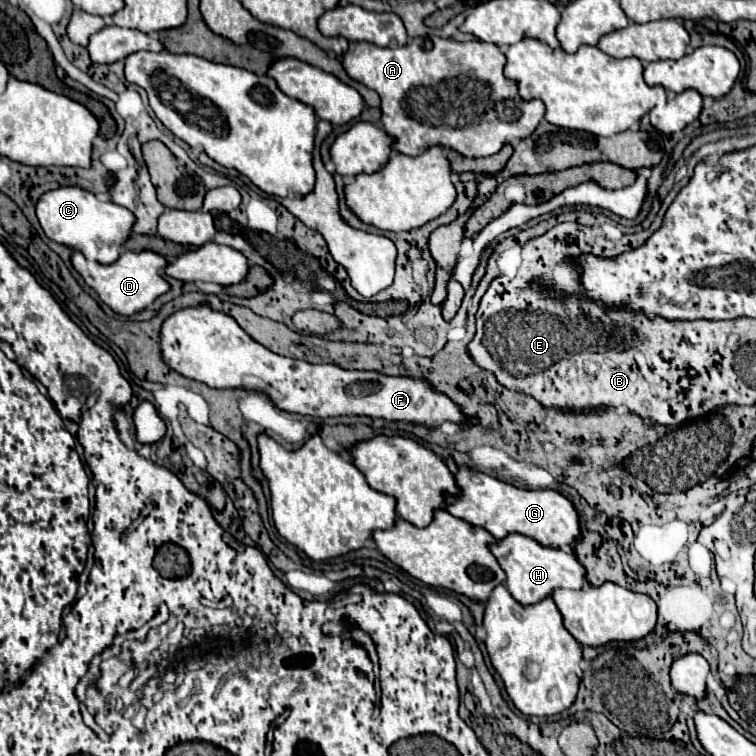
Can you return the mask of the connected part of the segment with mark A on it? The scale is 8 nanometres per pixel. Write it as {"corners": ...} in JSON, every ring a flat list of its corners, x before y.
{"corners":[[435,35,415,37,405,47,399,47,399,49,383,49,383,47,377,47,377,45,367,43,367,41,351,41,349,51,343,55,343,69,347,71,347,75,379,93,379,97,381,97,381,125,383,125,385,133,393,139,391,147,403,155,421,155,421,151,437,145,437,147,453,149,453,151,461,153,463,157,489,157,489,155,495,155,503,145,529,137,535,131,535,127,539,125,539,121,543,119,545,105,541,101,523,101,517,93,517,87,503,77,503,67,505,67,505,55,501,53,501,49,495,43,485,43,485,41,477,41,477,39,469,41,469,43,457,43,457,41,441,39]]}

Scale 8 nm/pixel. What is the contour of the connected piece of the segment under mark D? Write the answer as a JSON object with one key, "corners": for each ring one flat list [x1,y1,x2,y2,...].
{"corners":[[125,249,125,251,121,251,119,259,109,265,89,261,79,251,73,251,71,263,77,269,77,273,83,277,83,281,99,295,99,299,119,315,133,315,133,313,145,309,147,305,151,305,159,295,169,291,169,283,163,279,163,267,167,261,153,251]]}

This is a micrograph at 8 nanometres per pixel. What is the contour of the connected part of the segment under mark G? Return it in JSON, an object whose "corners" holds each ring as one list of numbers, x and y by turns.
{"corners":[[459,467,455,481,461,489,461,497,449,497,447,511,453,517,459,517,475,527,487,529,495,539,505,539,511,533,521,533,535,539,543,547,555,549,573,547,581,539,579,513,569,499,553,489,521,489,469,467]]}

